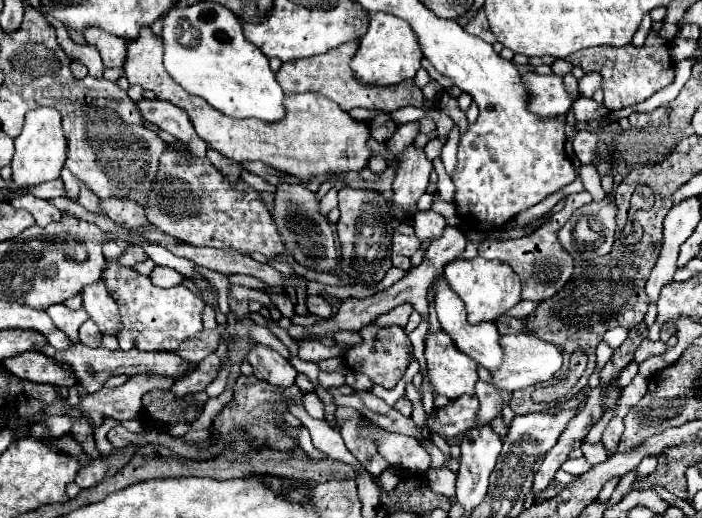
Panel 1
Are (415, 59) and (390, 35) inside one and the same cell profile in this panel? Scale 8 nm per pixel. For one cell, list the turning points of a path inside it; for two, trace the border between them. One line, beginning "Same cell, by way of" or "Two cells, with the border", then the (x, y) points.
Same cell, by way of (406, 45)

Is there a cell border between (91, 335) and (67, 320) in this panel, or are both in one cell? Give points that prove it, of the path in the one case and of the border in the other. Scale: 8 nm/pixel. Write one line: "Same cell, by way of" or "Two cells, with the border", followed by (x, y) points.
Two cells, with the border (80, 342), (79, 329), (81, 328), (81, 325), (89, 318)

